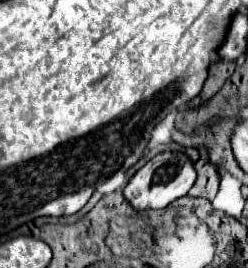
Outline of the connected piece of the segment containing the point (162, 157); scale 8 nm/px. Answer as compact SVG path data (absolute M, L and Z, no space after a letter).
M163 151L155 155L151 161L147 161L127 183L125 197L131 201L135 209L163 209L175 199L189 193L189 189L195 185L197 171L193 167L193 161L183 151Z

